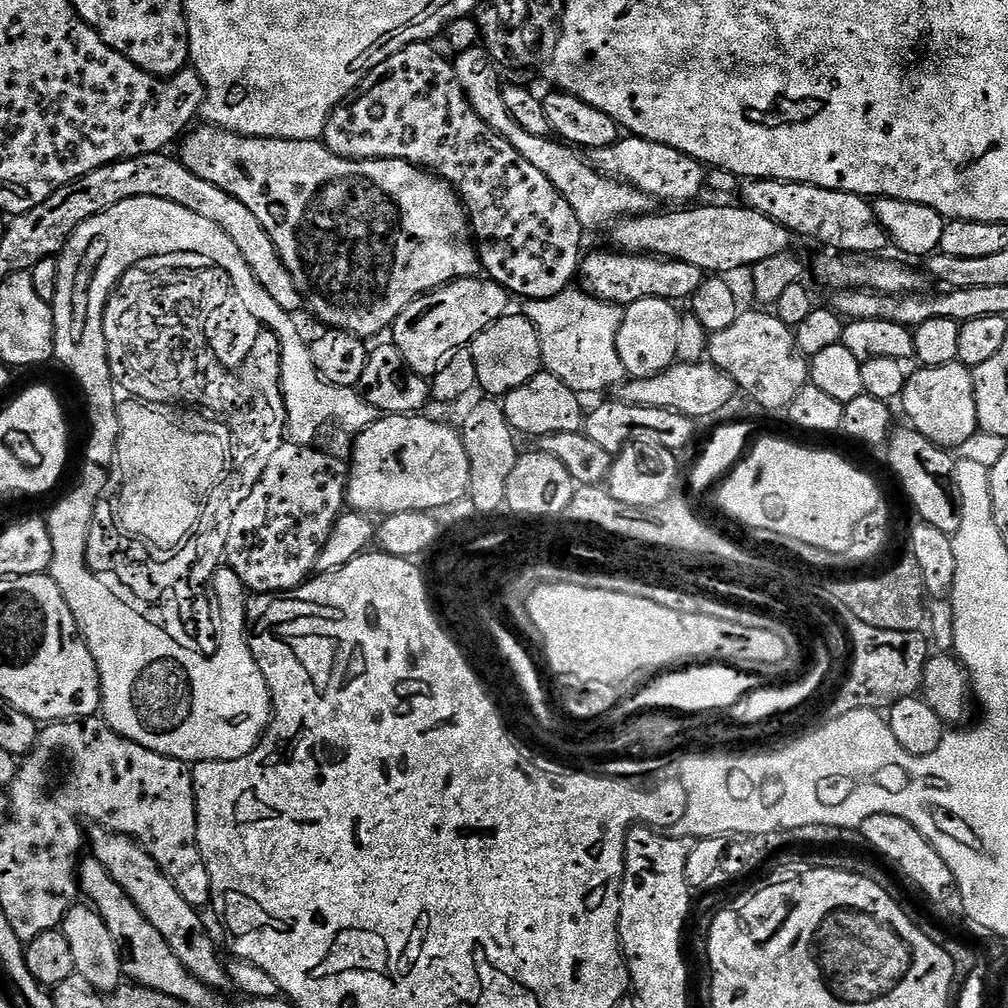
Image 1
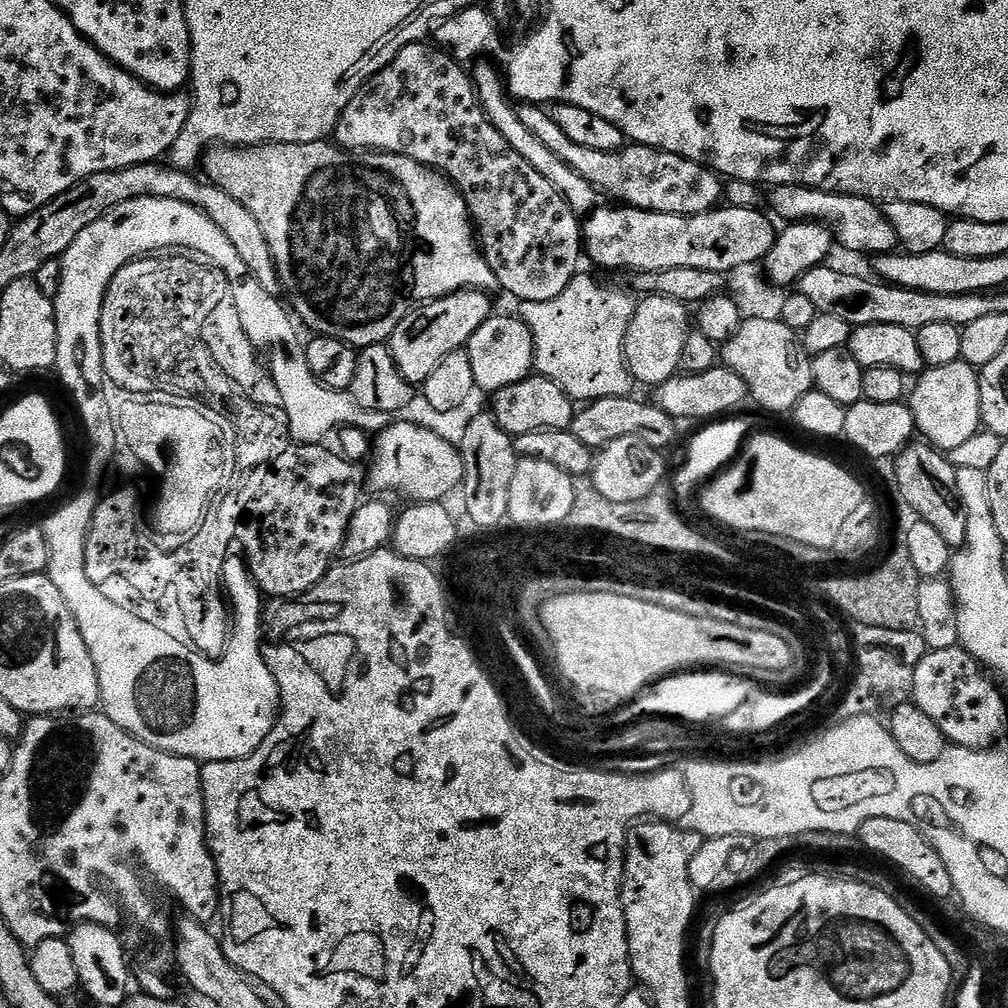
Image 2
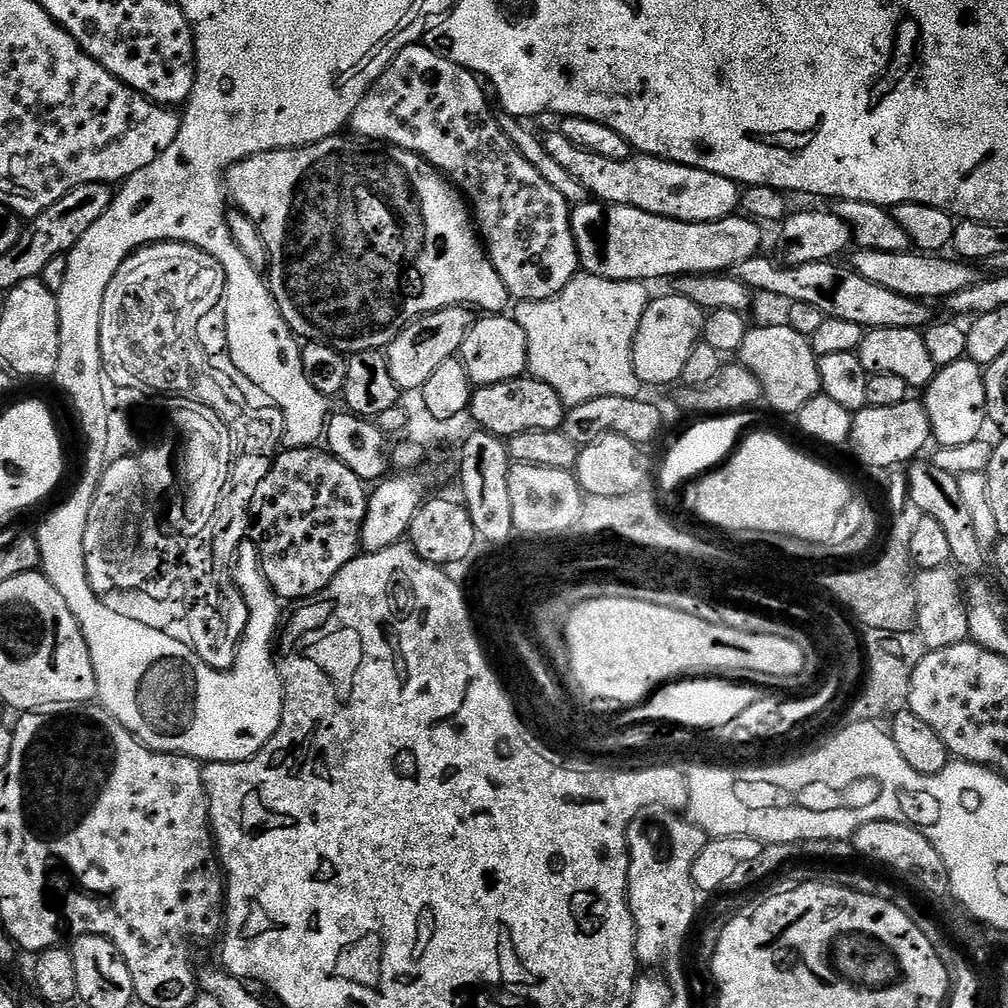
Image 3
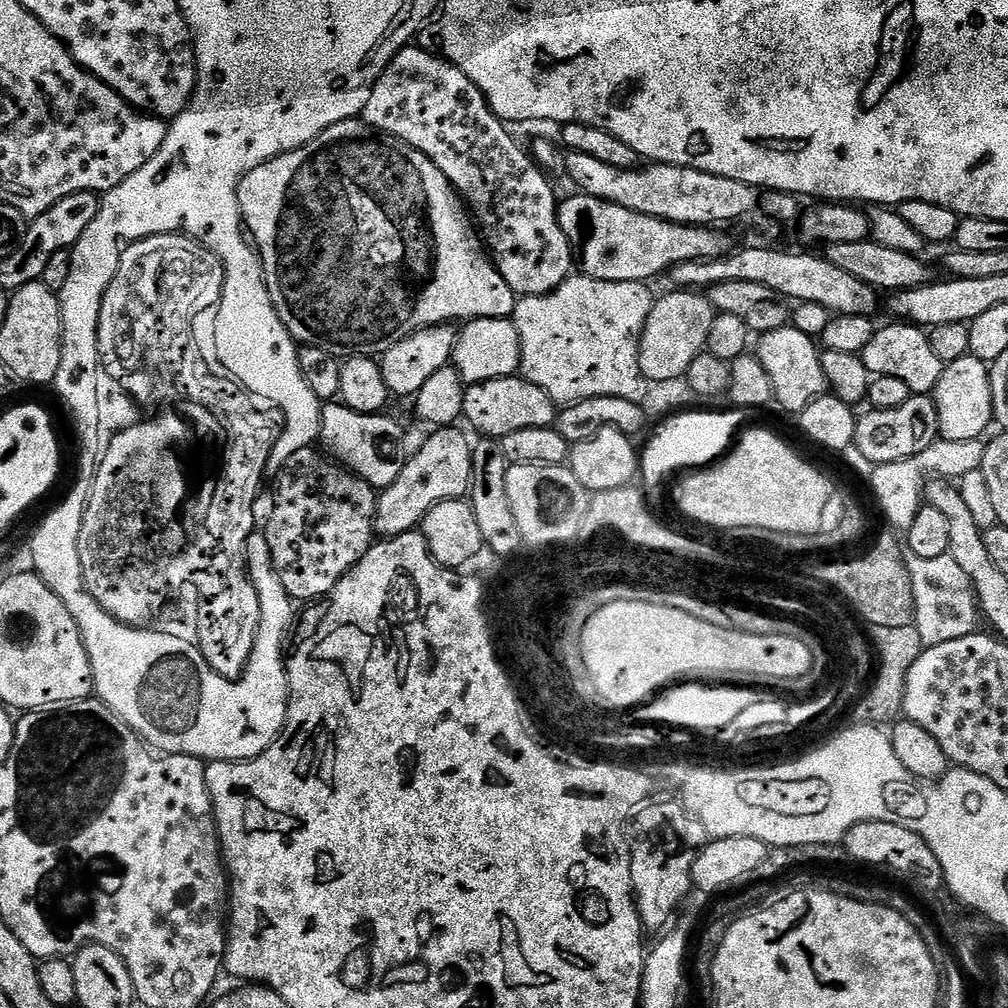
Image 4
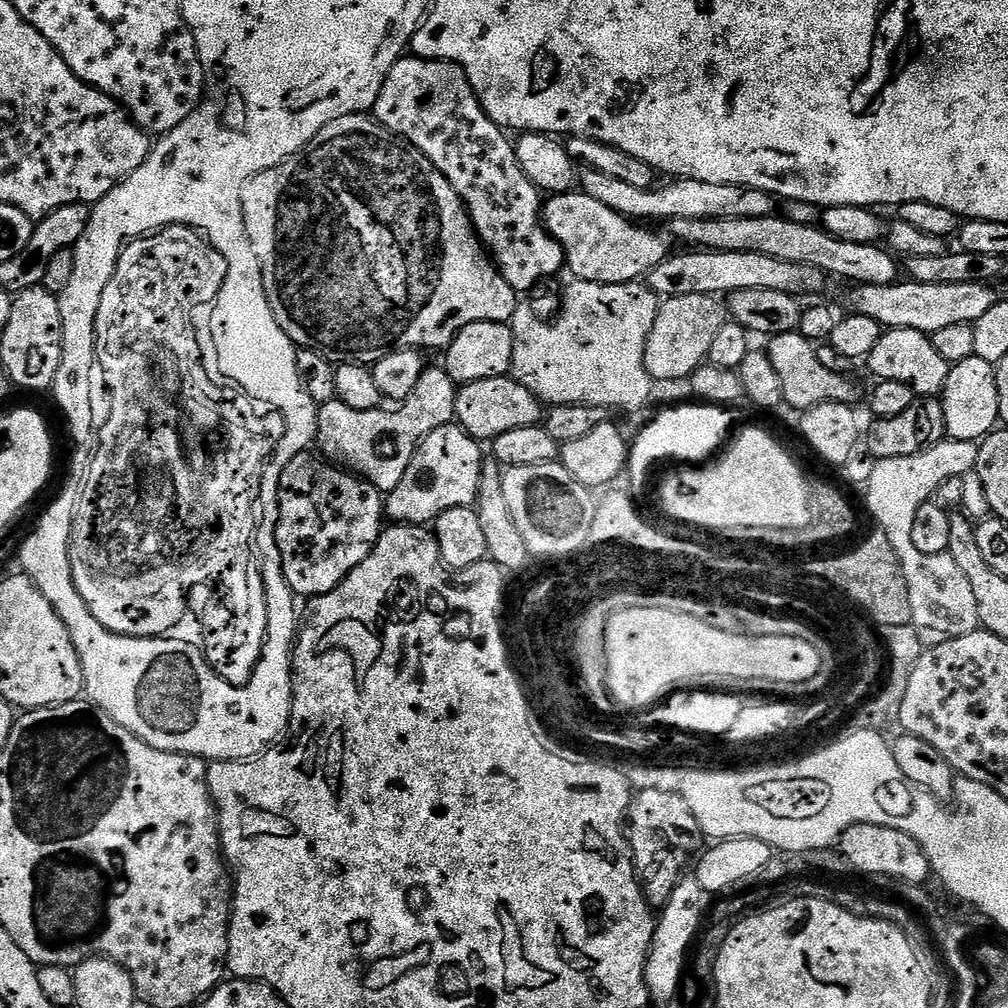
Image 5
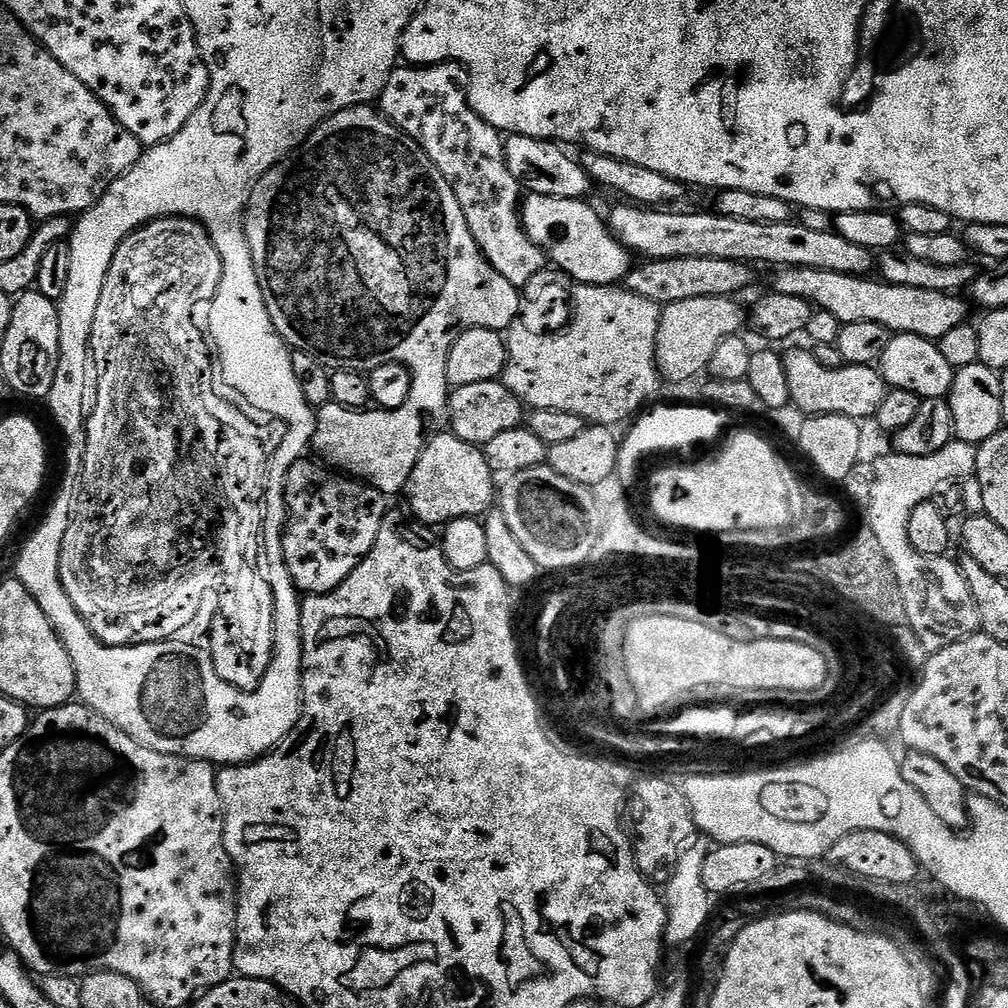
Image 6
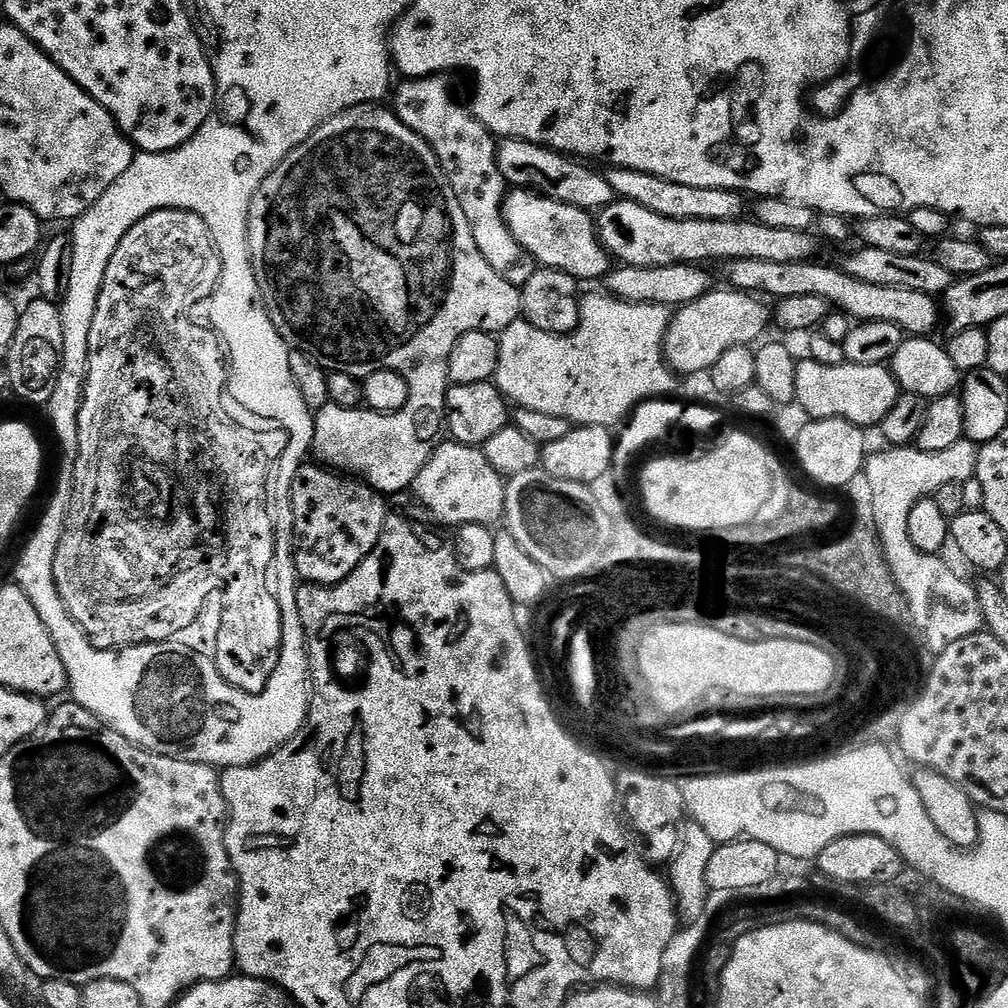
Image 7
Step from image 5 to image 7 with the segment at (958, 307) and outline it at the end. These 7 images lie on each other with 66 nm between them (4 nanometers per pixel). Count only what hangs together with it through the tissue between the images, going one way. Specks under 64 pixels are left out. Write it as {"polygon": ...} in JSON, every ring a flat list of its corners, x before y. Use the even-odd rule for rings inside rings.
{"polygon":[[758,258,729,260,724,276,732,283,729,285,733,289,763,294,765,297,776,296,777,301,794,298,798,294,826,298,829,306,835,311,845,312,853,321,894,322,894,326,898,326,912,338,931,337,936,323,941,323,942,308,935,296,918,294,918,290,902,290,898,286,874,286,870,282,858,282,858,278,850,278,850,274,846,274,843,267,831,268,828,264,816,263,812,260,758,262]]}

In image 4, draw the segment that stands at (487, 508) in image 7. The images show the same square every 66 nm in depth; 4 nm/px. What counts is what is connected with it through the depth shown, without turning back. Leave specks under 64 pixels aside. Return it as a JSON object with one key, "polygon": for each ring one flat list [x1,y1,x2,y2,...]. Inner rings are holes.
{"polygon":[[440,426,412,457,404,460,404,468,389,488,379,493,376,502,376,531,380,538,406,534,419,529,427,512,447,500,464,500,472,486,473,445,456,426]]}

